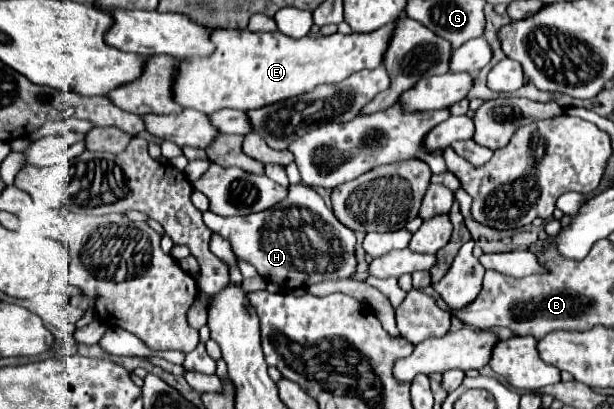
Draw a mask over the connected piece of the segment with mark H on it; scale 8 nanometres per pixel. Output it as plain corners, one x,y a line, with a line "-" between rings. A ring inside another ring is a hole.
291,185
289,195
271,209
245,217
221,217
205,211
203,221
213,233
231,241
235,255
251,263
261,277
289,291
327,279
347,279
357,265
353,231
339,223
321,195
307,185

